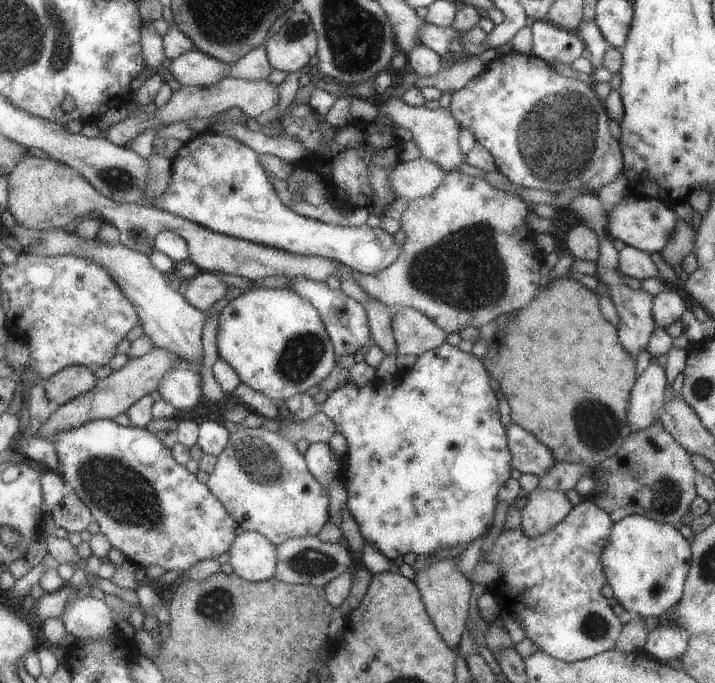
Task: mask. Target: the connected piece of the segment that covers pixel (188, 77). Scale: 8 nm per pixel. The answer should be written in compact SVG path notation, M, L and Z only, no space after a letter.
M200 50L190 51L171 61L168 75L184 87L212 86L231 74L228 62Z

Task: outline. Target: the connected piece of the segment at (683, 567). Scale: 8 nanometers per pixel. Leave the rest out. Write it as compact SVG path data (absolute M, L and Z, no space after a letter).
M628 515L614 523L601 552L601 564L614 598L641 617L659 617L681 599L691 567L691 543L675 526L644 515Z

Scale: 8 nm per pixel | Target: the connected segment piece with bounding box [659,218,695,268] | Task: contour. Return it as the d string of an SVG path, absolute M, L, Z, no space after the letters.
M678 218L673 235L669 238L666 246L659 252L663 260L672 268L678 267L686 258L686 255L693 251L695 246L694 236L695 231L692 225Z

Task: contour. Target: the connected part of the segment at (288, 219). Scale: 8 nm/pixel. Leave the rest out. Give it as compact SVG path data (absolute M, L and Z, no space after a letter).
M210 130L199 133L198 136L186 143L175 159L176 167L169 187L155 202L155 207L177 214L178 216L196 221L198 224L211 228L216 232L254 241L271 247L280 247L297 255L322 255L336 259L344 265L354 267L362 274L373 275L398 258L401 248L394 241L394 235L380 228L369 227L364 223L359 227L347 227L333 223L322 223L317 219L301 216L292 211L280 198L276 186L270 180L268 171L260 164L256 152L251 146Z

